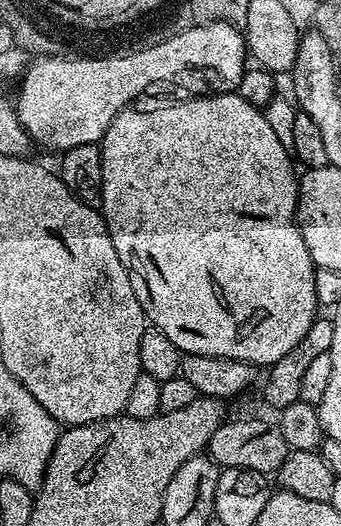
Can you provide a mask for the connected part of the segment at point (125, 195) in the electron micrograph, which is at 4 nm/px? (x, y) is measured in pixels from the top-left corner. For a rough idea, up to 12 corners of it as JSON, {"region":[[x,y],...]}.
{"region":[[236,92],[123,108],[147,323],[271,366],[318,319],[298,172]]}

